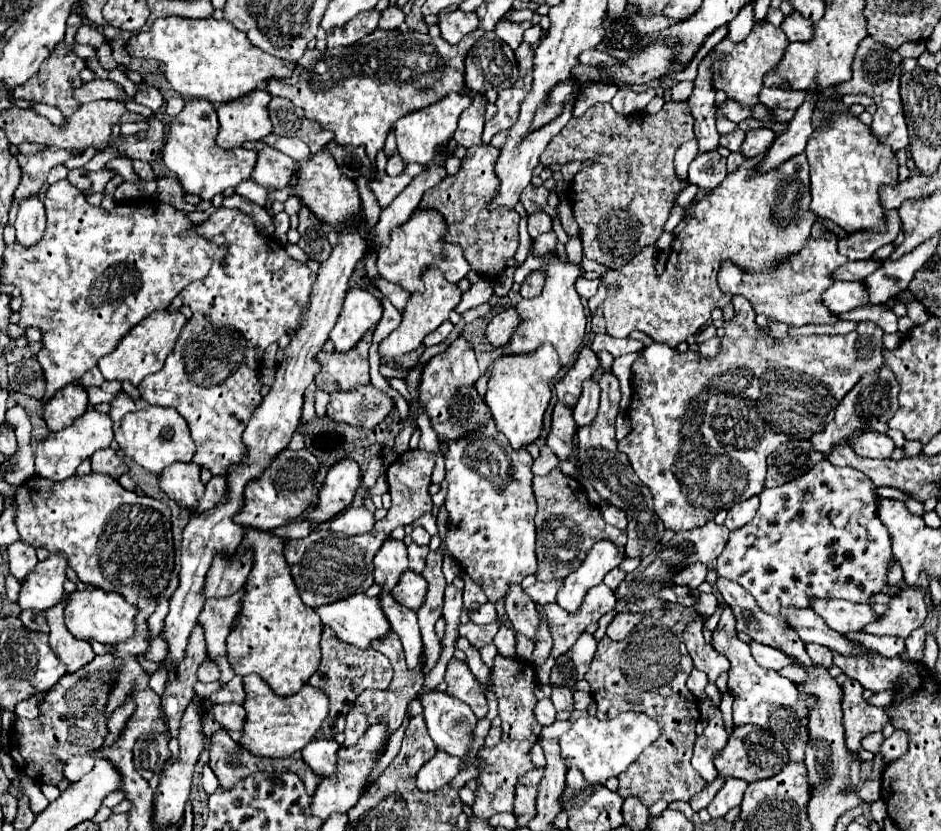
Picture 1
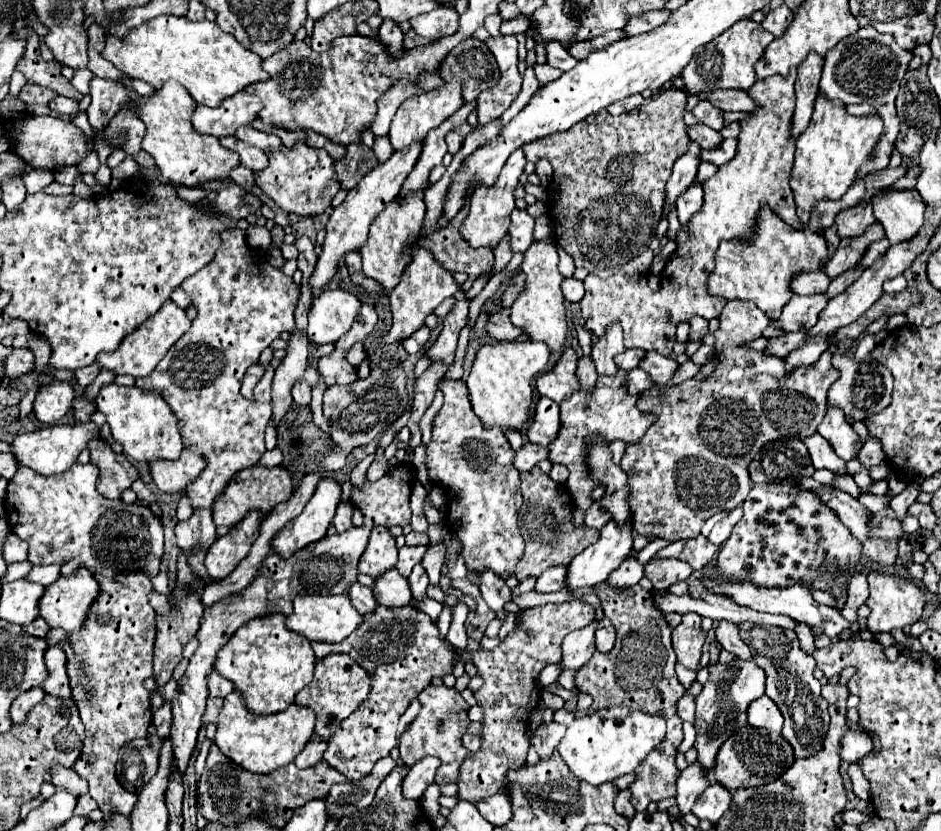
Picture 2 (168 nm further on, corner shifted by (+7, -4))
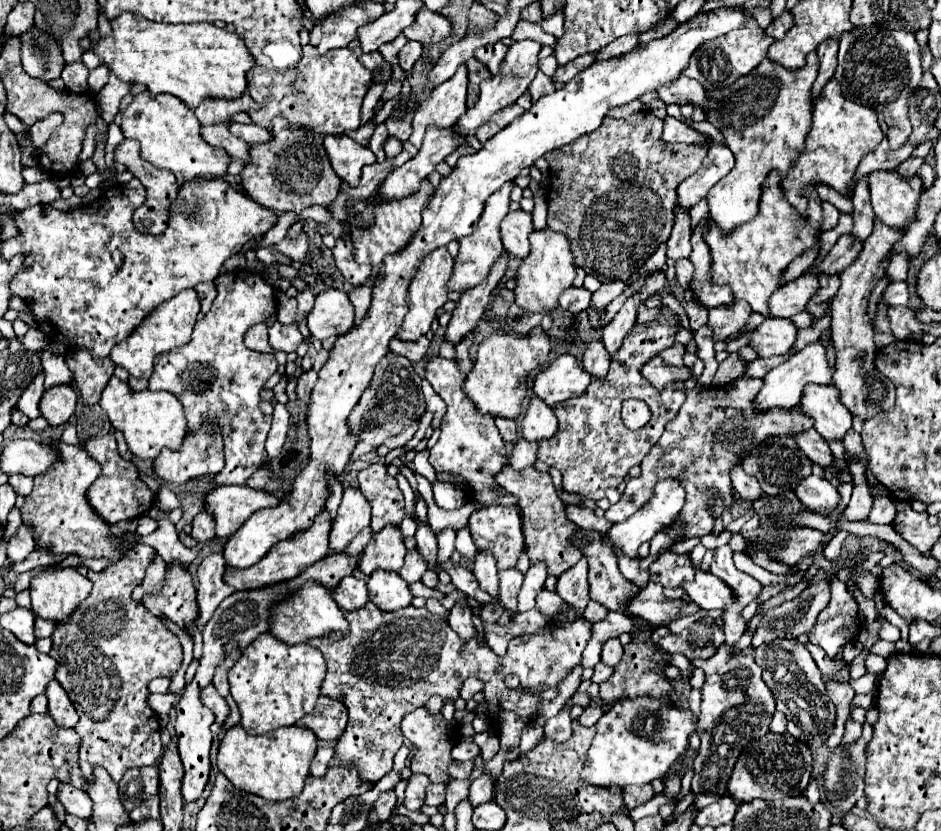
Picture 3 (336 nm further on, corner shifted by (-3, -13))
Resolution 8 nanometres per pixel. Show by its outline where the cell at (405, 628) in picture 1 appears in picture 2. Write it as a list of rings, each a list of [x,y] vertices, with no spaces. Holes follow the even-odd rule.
[[[354,583],[354,585],[350,587],[348,595],[352,597],[352,605],[354,605],[362,615],[374,613],[376,607],[378,607],[372,589],[370,589],[370,587],[364,587],[364,585],[360,585],[360,583]]]

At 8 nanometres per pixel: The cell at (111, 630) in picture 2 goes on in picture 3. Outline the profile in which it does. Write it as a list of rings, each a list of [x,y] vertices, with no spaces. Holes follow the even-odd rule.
[[[138,544],[128,552],[128,556],[120,556],[116,564],[110,564],[104,572],[94,574],[84,564],[78,566],[78,572],[92,580],[92,592],[80,608],[72,614],[68,624],[56,624],[52,634],[52,656],[58,662],[56,680],[66,690],[72,700],[80,720],[74,730],[80,736],[80,770],[90,780],[90,772],[94,766],[102,766],[108,770],[114,782],[120,782],[124,772],[130,768],[152,766],[162,756],[160,742],[160,722],[156,712],[148,706],[148,682],[160,676],[174,676],[178,666],[182,664],[182,646],[178,638],[168,632],[160,618],[148,612],[140,602],[132,600],[132,590],[142,582],[146,566],[150,564],[156,552],[150,546]]]

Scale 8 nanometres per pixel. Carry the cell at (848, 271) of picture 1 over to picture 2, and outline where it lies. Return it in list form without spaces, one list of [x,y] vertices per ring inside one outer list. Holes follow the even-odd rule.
[[[808,271],[794,277],[792,291],[798,295],[814,295],[824,293],[830,285],[830,277],[824,271]]]

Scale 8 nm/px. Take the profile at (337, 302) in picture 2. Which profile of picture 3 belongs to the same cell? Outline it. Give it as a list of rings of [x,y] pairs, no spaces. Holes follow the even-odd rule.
[[[336,288],[322,290],[312,310],[308,312],[308,328],[318,340],[326,340],[328,336],[344,334],[354,324],[354,308],[346,296],[346,292]]]

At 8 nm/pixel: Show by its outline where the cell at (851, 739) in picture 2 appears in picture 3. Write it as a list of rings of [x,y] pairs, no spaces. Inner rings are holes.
[[[850,718],[850,720],[846,722],[846,732],[844,732],[844,738],[842,738],[842,744],[844,744],[844,746],[848,746],[848,744],[856,742],[856,740],[860,738],[860,734],[862,734],[862,724]]]

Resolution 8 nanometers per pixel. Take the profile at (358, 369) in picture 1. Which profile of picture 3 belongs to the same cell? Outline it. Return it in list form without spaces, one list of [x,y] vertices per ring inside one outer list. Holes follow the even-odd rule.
[[[364,284],[364,286],[356,286],[348,296],[350,296],[350,302],[354,306],[354,312],[356,312],[356,324],[360,324],[360,320],[364,318],[368,306],[370,306],[370,286]]]

